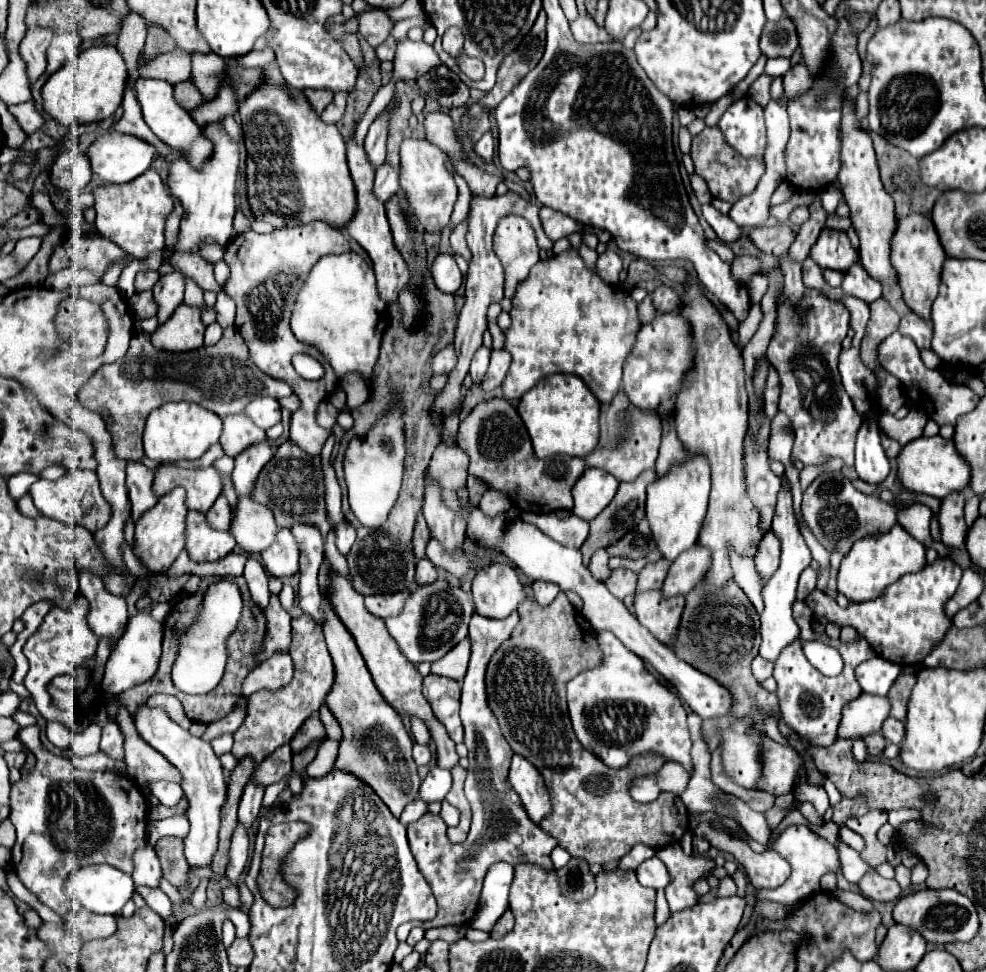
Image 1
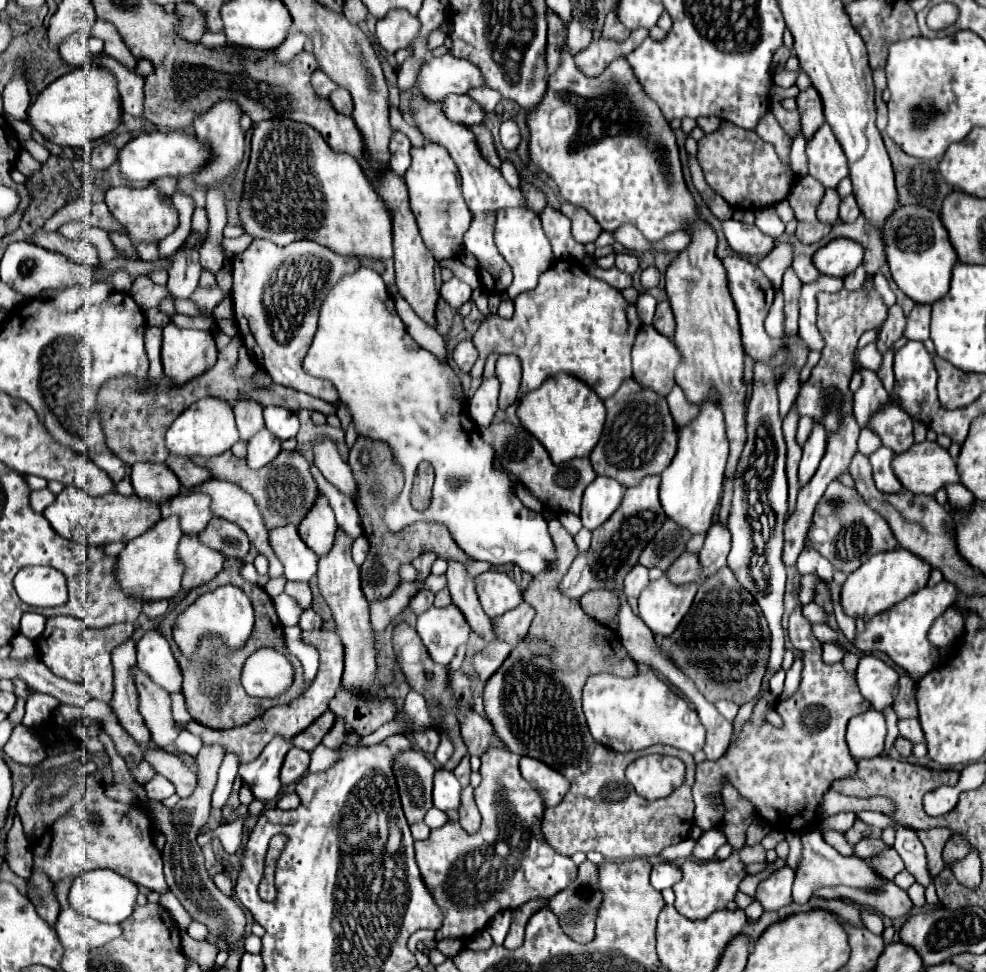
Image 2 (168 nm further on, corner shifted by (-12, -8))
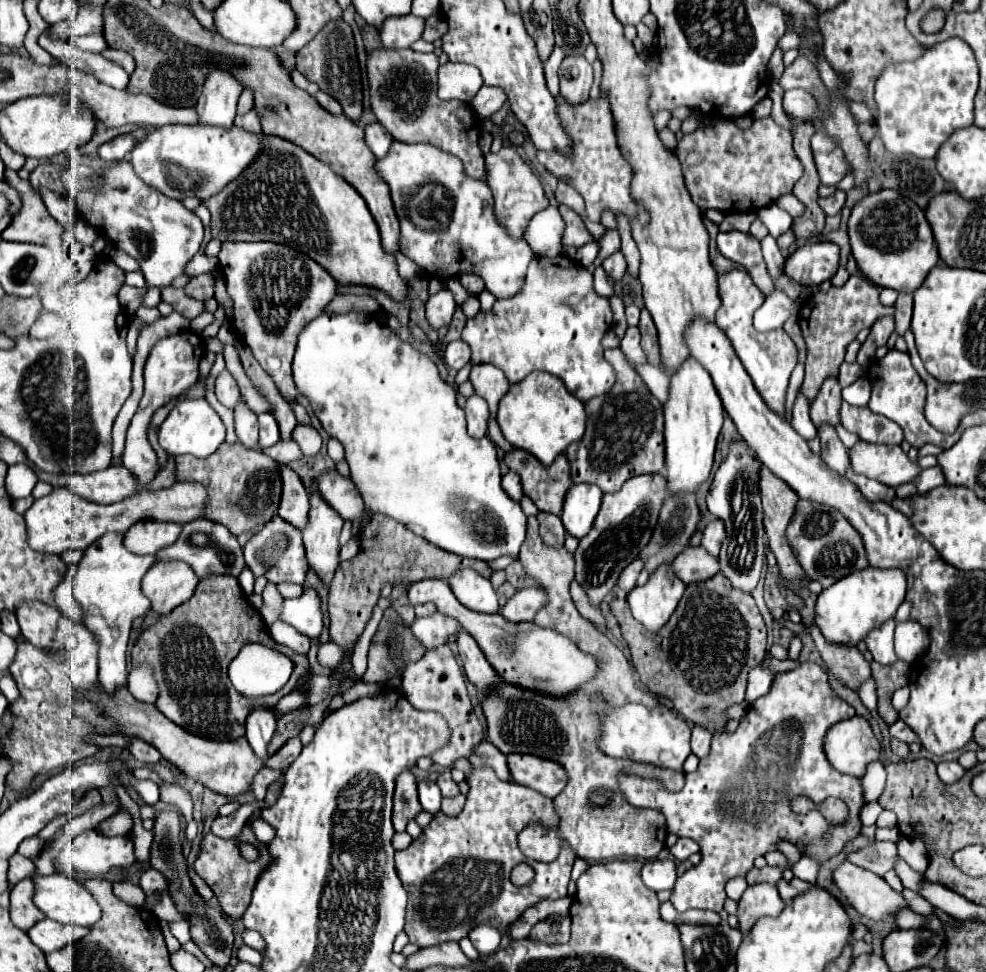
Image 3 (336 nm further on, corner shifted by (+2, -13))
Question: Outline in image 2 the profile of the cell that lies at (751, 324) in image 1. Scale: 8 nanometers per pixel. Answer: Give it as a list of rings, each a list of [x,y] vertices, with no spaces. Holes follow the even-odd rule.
[[[778,290],[774,304],[770,308],[770,314],[766,318],[766,332],[772,338],[780,338],[784,332],[784,310],[782,308],[784,308],[784,300],[782,300],[782,292]]]

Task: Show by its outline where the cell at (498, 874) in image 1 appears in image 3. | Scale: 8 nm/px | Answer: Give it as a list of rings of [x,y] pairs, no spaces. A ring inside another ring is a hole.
[[[478,925],[478,927],[474,927],[474,929],[468,933],[468,939],[472,941],[472,945],[476,947],[476,951],[478,951],[480,955],[492,955],[492,953],[496,953],[498,947],[500,947],[502,935],[500,935],[496,929],[488,927],[488,925]]]

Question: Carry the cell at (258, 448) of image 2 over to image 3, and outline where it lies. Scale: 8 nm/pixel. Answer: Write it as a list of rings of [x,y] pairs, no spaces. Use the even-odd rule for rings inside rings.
[[[244,399],[238,401],[234,407],[234,421],[236,421],[236,435],[242,445],[248,449],[258,449],[258,421],[256,413],[246,405]]]

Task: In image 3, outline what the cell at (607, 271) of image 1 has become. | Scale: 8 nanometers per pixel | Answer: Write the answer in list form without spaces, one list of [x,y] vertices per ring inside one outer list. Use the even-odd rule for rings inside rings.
[[[614,253],[614,255],[610,255],[608,259],[604,259],[602,267],[604,267],[604,271],[606,271],[612,279],[620,281],[620,279],[624,277],[624,273],[626,273],[626,259],[624,259],[622,253]]]

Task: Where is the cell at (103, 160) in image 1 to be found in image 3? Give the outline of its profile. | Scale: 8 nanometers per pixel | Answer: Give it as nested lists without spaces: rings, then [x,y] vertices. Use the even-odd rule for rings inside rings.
[[[164,125],[132,149],[130,163],[144,183],[172,199],[206,199],[224,189],[226,183],[234,181],[242,173],[242,169],[248,169],[248,165],[254,163],[262,151],[262,137],[262,133],[256,135],[236,125],[230,129],[218,129],[212,125]],[[172,163],[178,165],[178,171]]]

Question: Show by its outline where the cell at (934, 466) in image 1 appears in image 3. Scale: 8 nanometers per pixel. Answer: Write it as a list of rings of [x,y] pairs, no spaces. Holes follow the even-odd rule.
[[[858,441],[858,445],[848,451],[848,455],[854,473],[890,487],[914,481],[914,477],[920,473],[918,463],[910,461],[900,447]]]

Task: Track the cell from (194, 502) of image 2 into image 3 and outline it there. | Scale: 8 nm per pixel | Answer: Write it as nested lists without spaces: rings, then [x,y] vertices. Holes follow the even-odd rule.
[[[138,521],[134,527],[130,527],[124,535],[126,549],[132,553],[156,553],[162,547],[172,545],[182,527],[178,523],[162,523],[162,521]]]

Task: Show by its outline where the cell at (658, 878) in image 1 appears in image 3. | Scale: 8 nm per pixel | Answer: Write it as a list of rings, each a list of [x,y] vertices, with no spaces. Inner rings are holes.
[[[672,859],[646,861],[642,869],[642,879],[654,891],[672,889],[676,881],[676,863]]]

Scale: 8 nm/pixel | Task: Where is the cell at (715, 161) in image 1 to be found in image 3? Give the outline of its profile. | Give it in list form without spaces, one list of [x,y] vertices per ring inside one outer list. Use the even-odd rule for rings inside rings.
[[[771,117],[756,119],[748,129],[740,129],[732,121],[702,125],[680,139],[676,155],[682,163],[692,201],[702,211],[722,209],[724,213],[734,213],[728,209],[762,209],[780,195],[790,193],[804,173],[792,147],[792,133],[778,129]]]

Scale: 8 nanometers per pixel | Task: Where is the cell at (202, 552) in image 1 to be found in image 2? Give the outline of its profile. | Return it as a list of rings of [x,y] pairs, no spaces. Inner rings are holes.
[[[182,536],[178,554],[186,566],[182,588],[196,588],[212,580],[220,568],[224,566],[226,556],[222,552],[216,552],[214,548],[206,548],[206,544],[200,544],[198,536]]]

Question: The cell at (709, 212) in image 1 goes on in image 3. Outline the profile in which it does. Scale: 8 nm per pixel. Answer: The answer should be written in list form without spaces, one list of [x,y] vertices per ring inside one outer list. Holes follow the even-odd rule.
[[[742,231],[718,233],[718,249],[722,251],[724,257],[742,265],[750,273],[752,281],[762,289],[762,293],[770,295],[774,291],[772,279],[766,273],[766,263],[762,259],[758,239],[754,239],[748,233],[742,233]]]

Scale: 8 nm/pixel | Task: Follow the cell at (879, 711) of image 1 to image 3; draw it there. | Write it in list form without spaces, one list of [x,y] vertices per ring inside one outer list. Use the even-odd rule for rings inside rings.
[[[860,715],[834,723],[826,731],[822,745],[826,759],[838,773],[858,779],[864,777],[868,765],[878,761],[882,753],[870,723]]]

